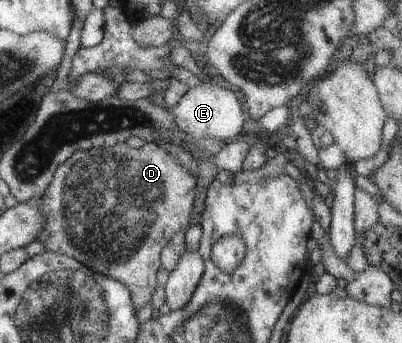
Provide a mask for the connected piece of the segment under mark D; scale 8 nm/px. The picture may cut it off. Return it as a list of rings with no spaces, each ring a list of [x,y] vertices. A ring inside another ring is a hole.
[[[121,142],[108,149],[79,150],[56,169],[43,194],[40,209],[46,215],[46,225],[38,240],[44,243],[46,251],[62,253],[97,273],[122,281],[130,289],[134,307],[139,310],[151,301],[158,285],[162,249],[176,231],[190,227],[198,190],[195,176],[188,173],[178,157],[164,151],[156,143],[146,142],[140,149]]]

